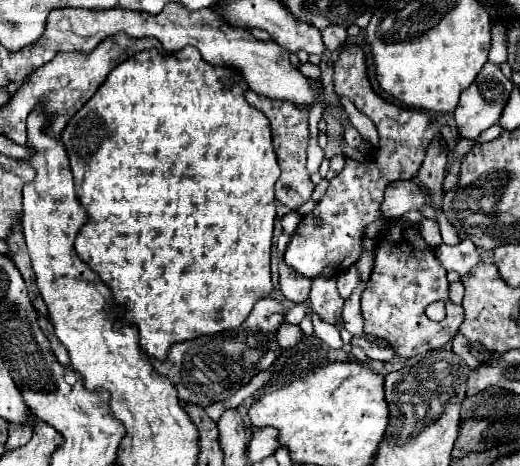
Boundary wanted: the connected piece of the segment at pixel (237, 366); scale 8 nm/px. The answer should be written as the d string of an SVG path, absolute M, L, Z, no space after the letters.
M262 298L256 302L252 314L242 326L226 330L226 334L202 336L190 342L170 348L168 360L158 362L152 358L152 366L158 374L166 376L178 390L178 398L194 402L202 408L230 398L238 388L246 386L258 372L266 370L280 356L282 348L276 342L276 332L284 324L284 306L274 298Z

